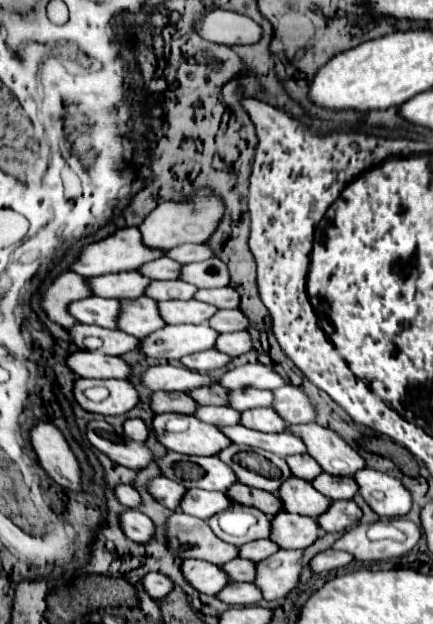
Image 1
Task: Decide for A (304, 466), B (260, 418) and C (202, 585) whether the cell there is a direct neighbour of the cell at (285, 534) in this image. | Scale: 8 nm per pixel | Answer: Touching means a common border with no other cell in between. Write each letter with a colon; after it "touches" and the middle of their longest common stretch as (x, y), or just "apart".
A: apart
B: apart
C: apart

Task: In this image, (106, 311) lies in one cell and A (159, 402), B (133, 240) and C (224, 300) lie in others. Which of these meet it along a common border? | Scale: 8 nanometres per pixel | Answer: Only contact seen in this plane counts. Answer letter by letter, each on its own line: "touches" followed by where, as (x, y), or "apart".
A: apart
B: apart
C: apart

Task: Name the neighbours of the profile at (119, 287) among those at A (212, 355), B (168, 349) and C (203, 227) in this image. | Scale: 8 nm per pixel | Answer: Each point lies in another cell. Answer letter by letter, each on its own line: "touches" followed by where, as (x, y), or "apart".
A: apart
B: apart
C: apart

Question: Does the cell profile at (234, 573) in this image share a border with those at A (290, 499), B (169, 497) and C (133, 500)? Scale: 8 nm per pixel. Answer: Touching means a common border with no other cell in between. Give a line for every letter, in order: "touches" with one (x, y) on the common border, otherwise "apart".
A: apart
B: apart
C: apart

